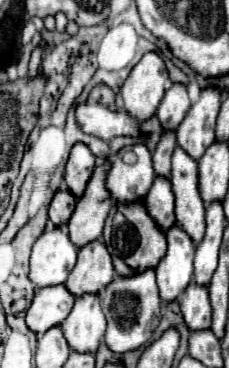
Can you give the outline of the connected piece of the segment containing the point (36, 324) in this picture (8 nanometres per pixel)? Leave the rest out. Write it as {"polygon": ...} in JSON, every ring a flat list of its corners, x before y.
{"polygon":[[46,286,34,292,32,306,26,312,26,326,34,334,44,334,52,326,60,326,74,306,74,296,66,286]]}

